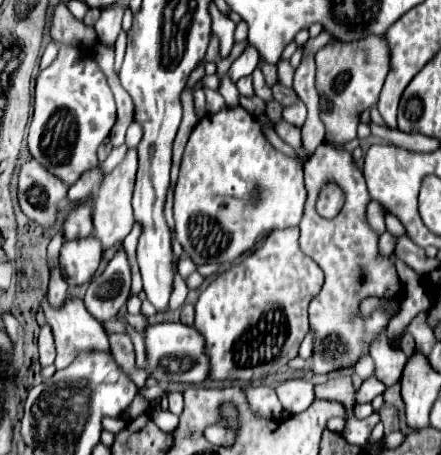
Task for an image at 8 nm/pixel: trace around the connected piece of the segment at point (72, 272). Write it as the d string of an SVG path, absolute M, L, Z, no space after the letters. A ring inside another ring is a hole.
M89 236L83 240L65 242L61 246L61 274L69 286L87 284L101 260L101 244Z

